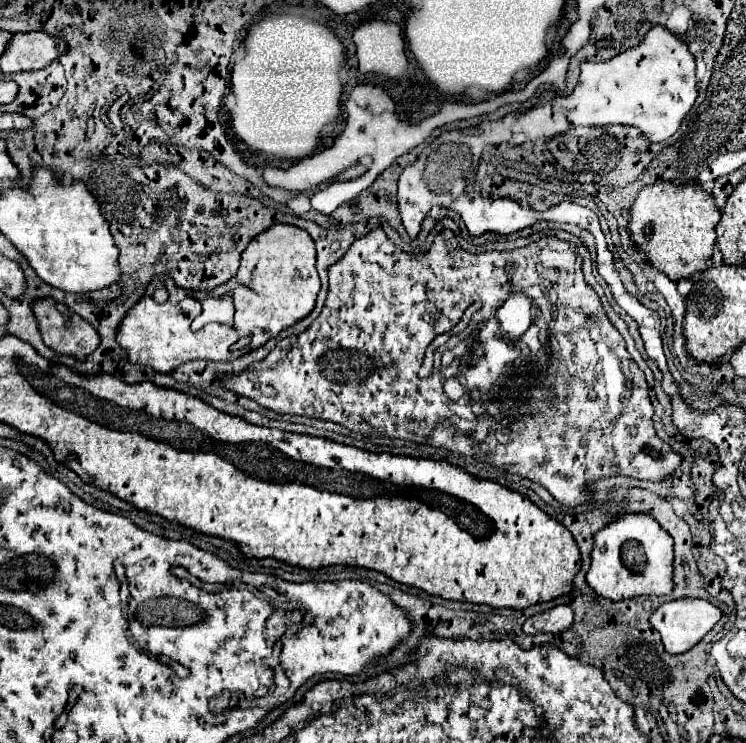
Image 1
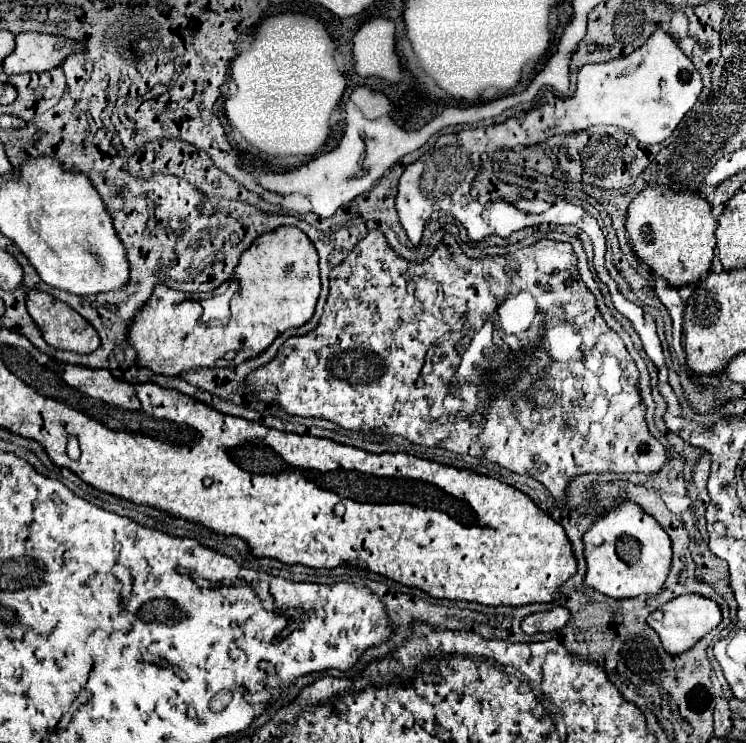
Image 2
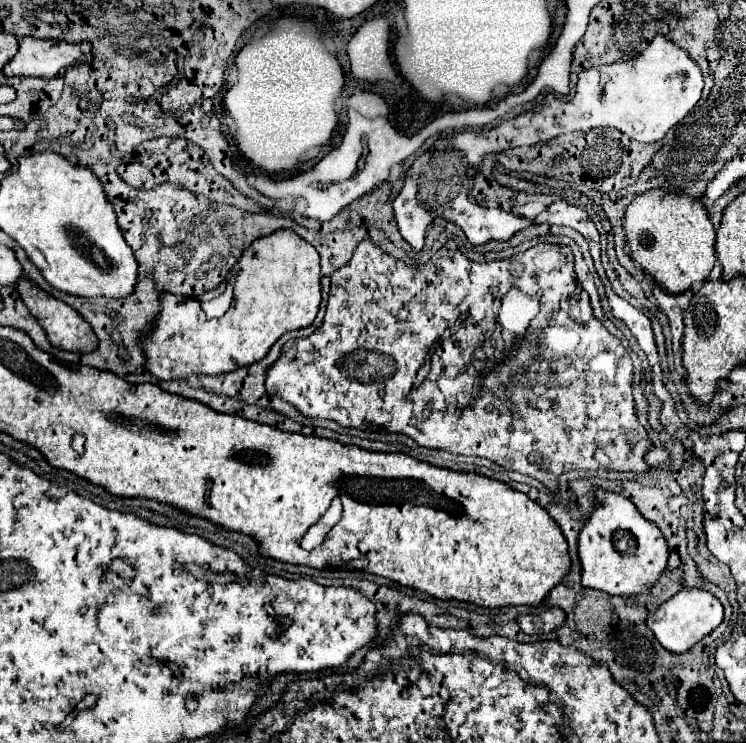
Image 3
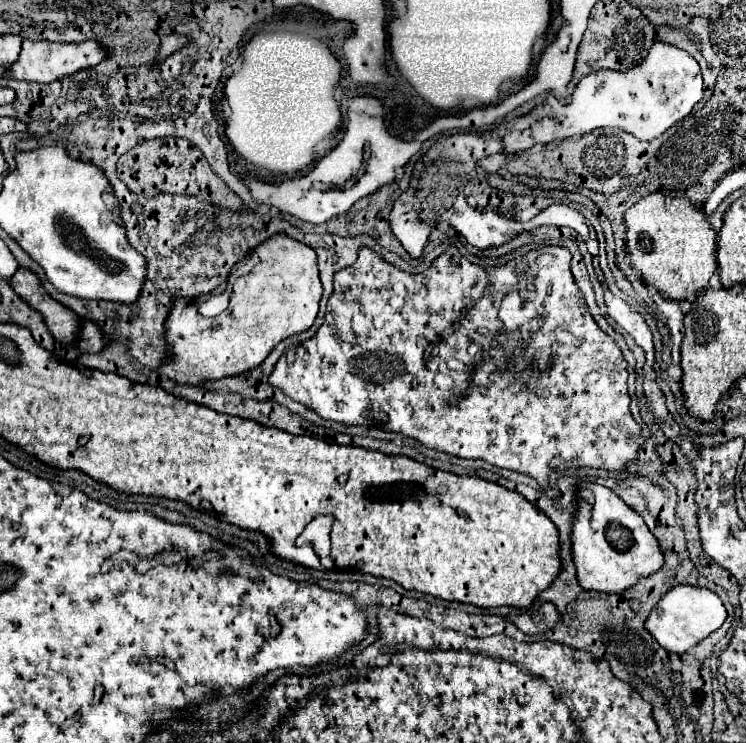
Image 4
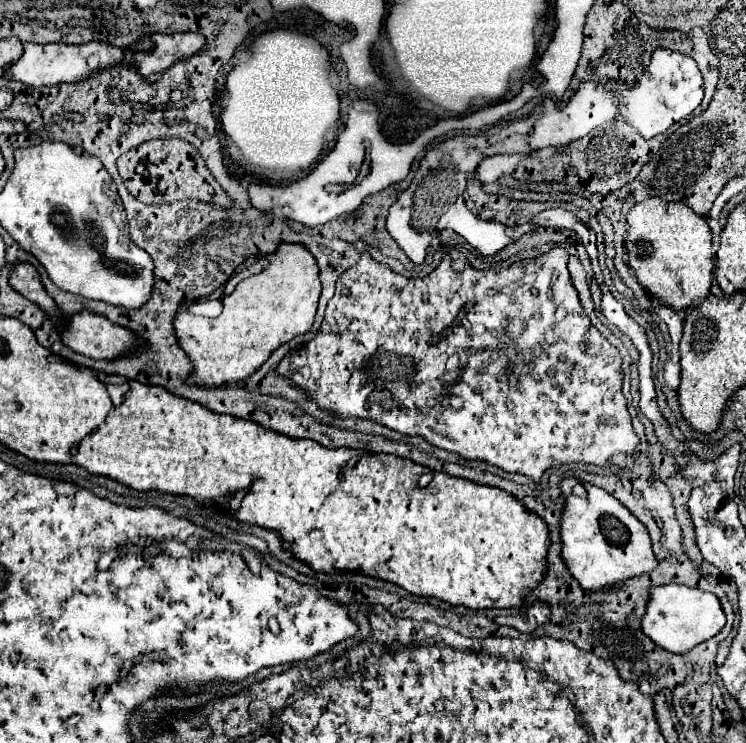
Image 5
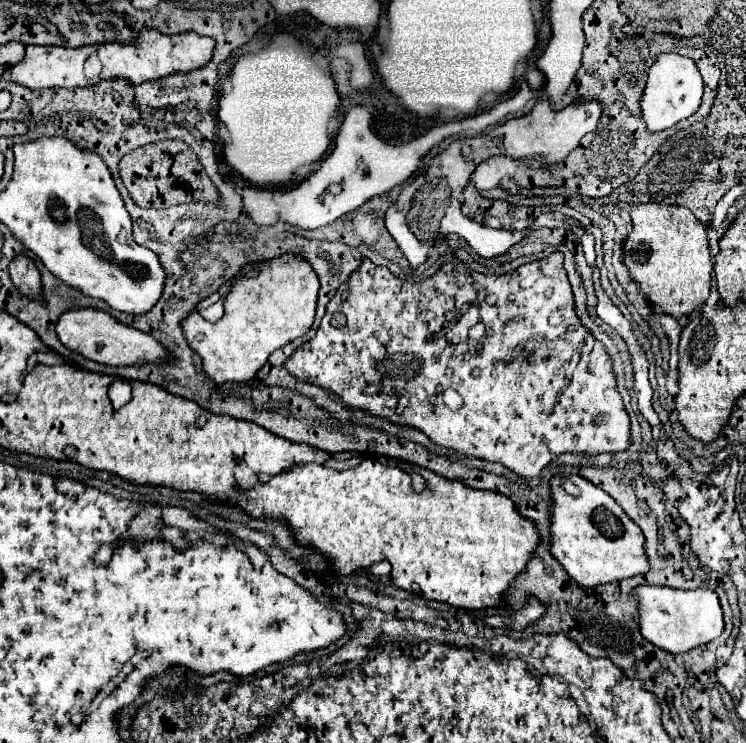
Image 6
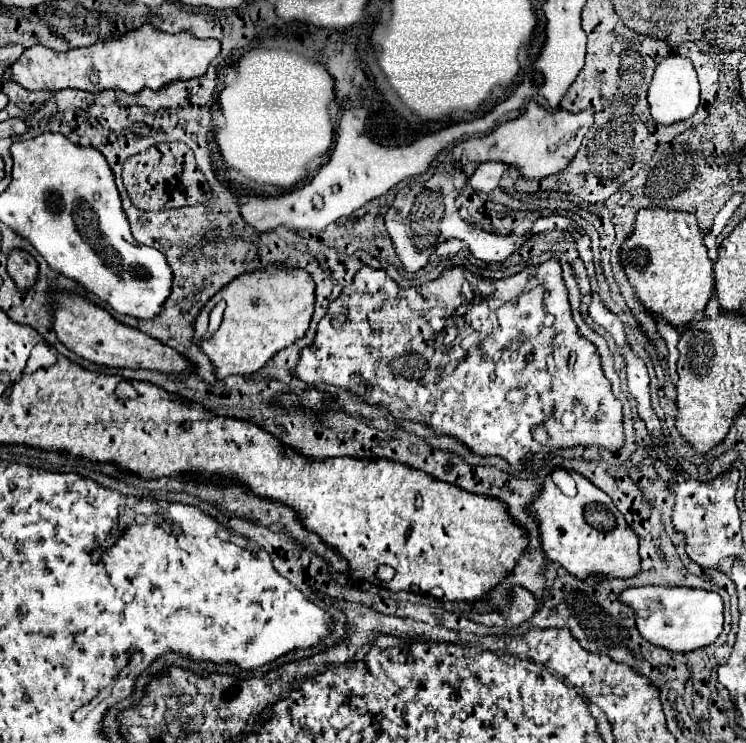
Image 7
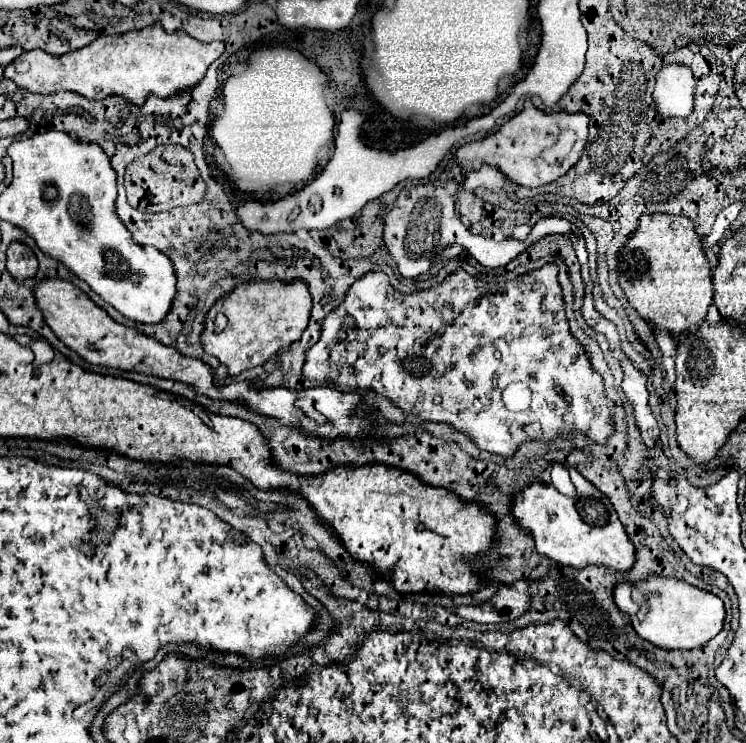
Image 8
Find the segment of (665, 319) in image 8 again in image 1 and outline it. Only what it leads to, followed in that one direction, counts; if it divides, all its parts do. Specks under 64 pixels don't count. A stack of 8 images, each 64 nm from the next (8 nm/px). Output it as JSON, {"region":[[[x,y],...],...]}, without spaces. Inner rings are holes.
{"region":[[[656,182],[644,186],[630,208],[628,232],[632,242],[646,254],[648,262],[666,274],[672,282],[692,278],[696,272],[704,272],[716,244],[716,224],[720,212],[714,198],[706,194],[698,184],[674,186],[672,182]]]}

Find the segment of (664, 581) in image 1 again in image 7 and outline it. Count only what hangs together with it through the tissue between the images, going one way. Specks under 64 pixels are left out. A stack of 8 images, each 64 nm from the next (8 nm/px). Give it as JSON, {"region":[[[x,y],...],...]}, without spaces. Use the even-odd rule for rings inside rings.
{"region":[[[570,472],[578,494],[574,498],[564,496],[550,476],[544,478],[540,494],[526,506],[528,514],[536,518],[540,528],[540,544],[548,560],[564,566],[578,578],[594,574],[612,574],[616,578],[632,578],[640,572],[638,538],[626,524],[624,516],[612,504],[610,496],[596,488],[590,480],[578,472]]]}

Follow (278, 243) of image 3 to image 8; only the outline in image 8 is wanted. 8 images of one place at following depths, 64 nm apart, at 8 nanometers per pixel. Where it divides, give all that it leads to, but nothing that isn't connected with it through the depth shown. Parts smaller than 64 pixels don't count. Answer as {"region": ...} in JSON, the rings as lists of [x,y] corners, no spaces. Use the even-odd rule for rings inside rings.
{"region":[[[250,280],[236,288],[236,314],[230,312],[230,324],[220,334],[216,332],[214,318],[218,312],[226,312],[226,302],[218,302],[210,314],[206,316],[206,328],[202,334],[204,350],[216,356],[222,364],[228,366],[230,376],[238,376],[240,372],[262,366],[270,360],[278,350],[290,346],[294,340],[302,336],[308,326],[312,298],[304,282],[296,280],[292,284],[284,284],[278,280]]]}

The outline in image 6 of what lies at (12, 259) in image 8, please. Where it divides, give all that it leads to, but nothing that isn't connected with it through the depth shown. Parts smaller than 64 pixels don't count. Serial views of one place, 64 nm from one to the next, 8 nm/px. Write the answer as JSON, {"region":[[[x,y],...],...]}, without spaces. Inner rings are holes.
{"region":[[[20,254],[12,260],[8,270],[10,270],[10,278],[20,294],[30,296],[30,298],[40,296],[40,288],[42,288],[40,272],[38,272],[36,264],[32,262],[32,258],[28,258],[26,254]]]}

